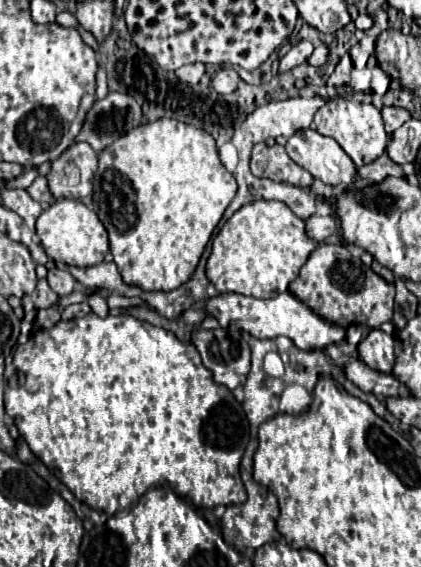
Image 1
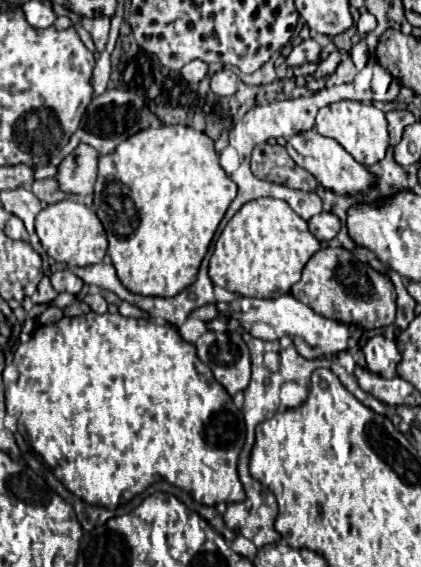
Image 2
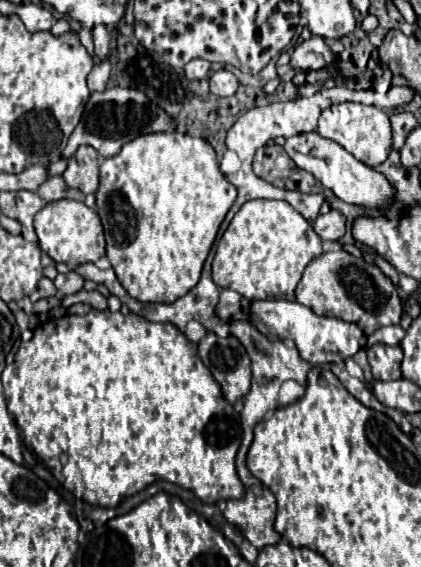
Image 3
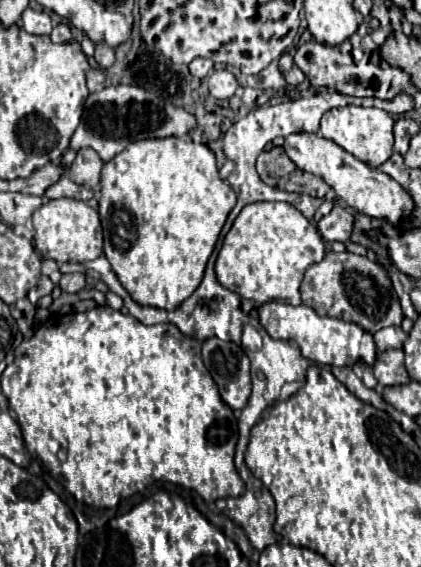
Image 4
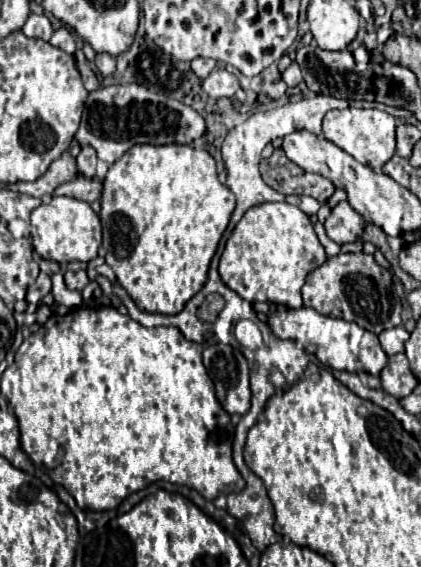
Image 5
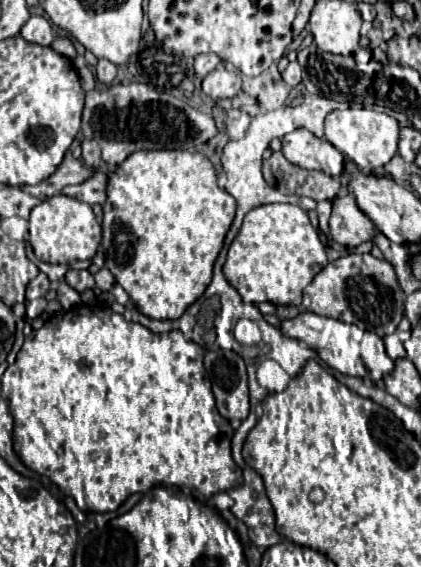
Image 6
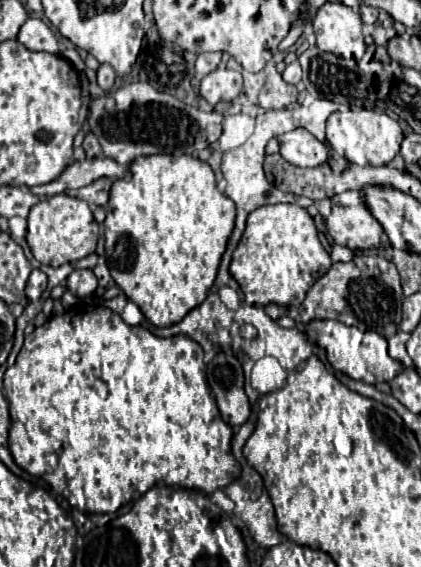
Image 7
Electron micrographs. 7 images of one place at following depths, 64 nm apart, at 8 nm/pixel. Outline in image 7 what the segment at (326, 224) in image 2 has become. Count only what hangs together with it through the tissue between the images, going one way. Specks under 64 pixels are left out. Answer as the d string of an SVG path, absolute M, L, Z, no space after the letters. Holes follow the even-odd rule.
M348 190L336 194L332 200L332 214L328 216L328 232L336 244L354 248L380 248L384 230L366 208L362 194Z

